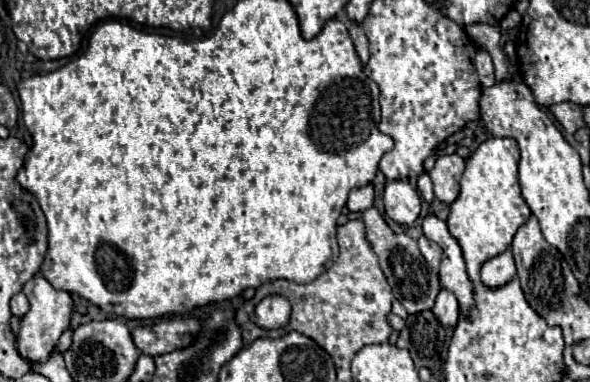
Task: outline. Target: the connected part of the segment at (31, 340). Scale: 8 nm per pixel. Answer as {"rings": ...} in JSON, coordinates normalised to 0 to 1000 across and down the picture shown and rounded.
{"rings":[[[61,715],[51,736],[44,736],[37,757],[51,788],[51,814],[37,830],[37,851],[27,887],[27,919],[37,940],[51,950],[75,950],[85,940],[102,877],[119,851],[119,825],[125,788],[115,762],[95,762],[68,715]]]}

